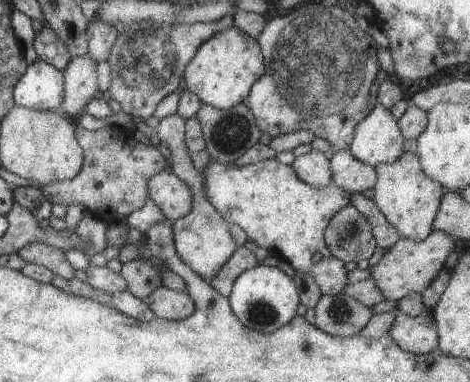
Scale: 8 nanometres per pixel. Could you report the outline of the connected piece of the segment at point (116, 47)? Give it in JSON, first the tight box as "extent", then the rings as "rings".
{"extent":[106,16,232,119],"rings":[[[225,16],[216,22],[194,22],[186,25],[170,25],[152,22],[134,22],[125,25],[124,30],[118,33],[110,50],[106,63],[110,66],[111,84],[109,92],[112,99],[115,99],[121,106],[121,111],[126,114],[134,115],[144,119],[153,115],[155,107],[159,101],[166,97],[170,92],[182,87],[183,69],[194,57],[196,49],[206,38],[214,32],[232,25],[232,18]]]}

